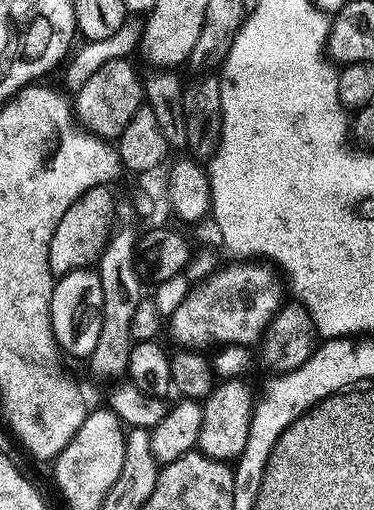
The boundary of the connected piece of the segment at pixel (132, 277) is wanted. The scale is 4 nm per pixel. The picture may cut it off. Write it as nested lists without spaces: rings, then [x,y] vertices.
[[[115,232],[96,262],[96,272],[100,279],[100,287],[104,291],[104,303],[100,340],[96,342],[96,351],[92,351],[88,365],[98,377],[121,378],[128,367],[128,355],[135,342],[131,330],[132,315],[144,296],[142,285],[138,282],[140,269],[136,264],[136,237],[130,233]]]

